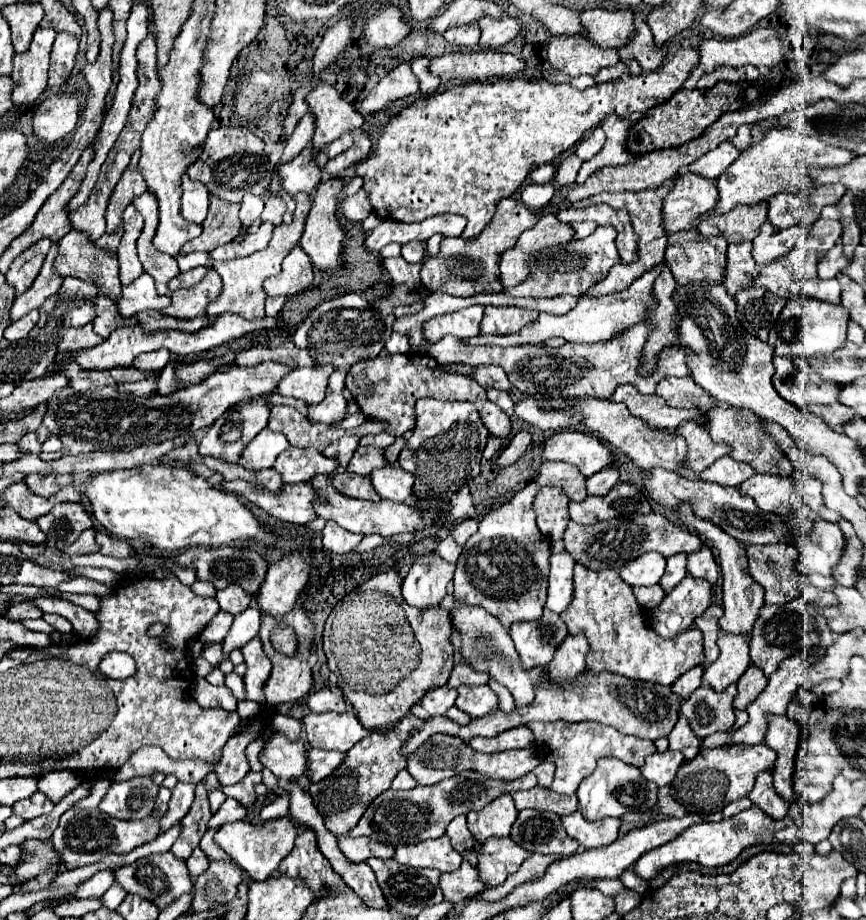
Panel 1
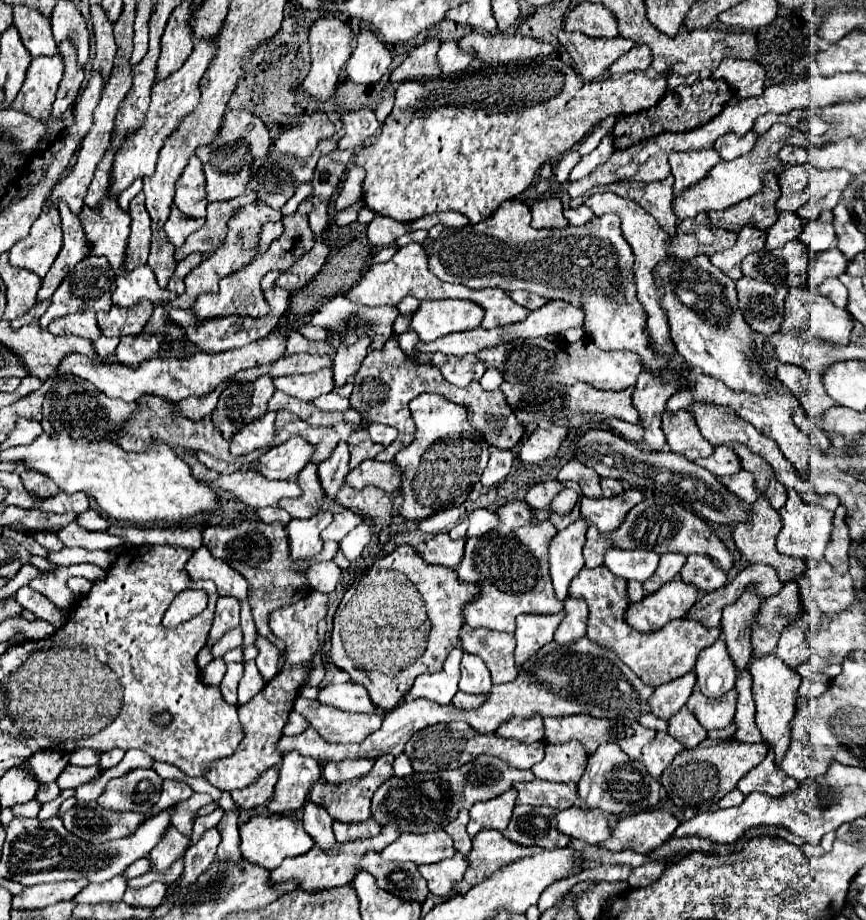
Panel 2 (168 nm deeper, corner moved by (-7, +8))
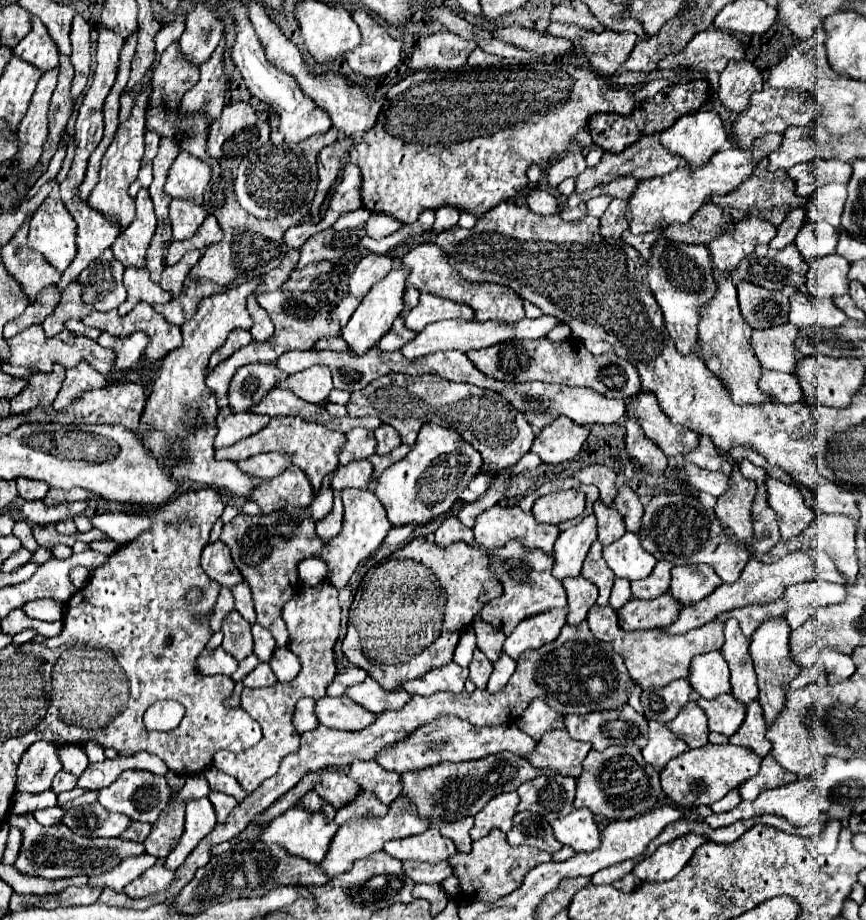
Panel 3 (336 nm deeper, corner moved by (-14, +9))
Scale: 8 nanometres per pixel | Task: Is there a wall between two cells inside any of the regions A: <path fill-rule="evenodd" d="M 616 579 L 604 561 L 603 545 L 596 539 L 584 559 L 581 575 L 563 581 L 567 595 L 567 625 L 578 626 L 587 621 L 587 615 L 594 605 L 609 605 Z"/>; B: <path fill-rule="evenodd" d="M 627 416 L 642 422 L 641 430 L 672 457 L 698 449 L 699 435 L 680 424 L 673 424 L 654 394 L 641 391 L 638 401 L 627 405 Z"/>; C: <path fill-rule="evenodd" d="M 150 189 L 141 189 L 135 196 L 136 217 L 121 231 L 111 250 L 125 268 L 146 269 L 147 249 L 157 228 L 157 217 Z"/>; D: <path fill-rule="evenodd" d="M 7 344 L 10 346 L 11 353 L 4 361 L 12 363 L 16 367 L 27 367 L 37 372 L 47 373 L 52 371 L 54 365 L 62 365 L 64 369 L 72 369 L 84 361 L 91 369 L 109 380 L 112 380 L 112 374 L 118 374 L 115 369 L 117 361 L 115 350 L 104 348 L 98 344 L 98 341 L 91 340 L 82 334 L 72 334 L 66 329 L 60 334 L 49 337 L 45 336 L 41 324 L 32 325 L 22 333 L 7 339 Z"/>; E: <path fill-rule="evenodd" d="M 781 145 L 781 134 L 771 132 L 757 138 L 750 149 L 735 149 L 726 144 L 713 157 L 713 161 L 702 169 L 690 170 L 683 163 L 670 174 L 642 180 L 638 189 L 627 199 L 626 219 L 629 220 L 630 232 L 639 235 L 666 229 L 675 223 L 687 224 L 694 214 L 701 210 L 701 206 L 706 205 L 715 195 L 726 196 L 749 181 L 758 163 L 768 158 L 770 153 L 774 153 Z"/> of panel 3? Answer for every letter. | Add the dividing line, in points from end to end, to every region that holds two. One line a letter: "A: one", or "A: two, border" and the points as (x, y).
A: two, border (580, 575), (597, 588), (596, 604)
B: one
C: one
D: one
E: one

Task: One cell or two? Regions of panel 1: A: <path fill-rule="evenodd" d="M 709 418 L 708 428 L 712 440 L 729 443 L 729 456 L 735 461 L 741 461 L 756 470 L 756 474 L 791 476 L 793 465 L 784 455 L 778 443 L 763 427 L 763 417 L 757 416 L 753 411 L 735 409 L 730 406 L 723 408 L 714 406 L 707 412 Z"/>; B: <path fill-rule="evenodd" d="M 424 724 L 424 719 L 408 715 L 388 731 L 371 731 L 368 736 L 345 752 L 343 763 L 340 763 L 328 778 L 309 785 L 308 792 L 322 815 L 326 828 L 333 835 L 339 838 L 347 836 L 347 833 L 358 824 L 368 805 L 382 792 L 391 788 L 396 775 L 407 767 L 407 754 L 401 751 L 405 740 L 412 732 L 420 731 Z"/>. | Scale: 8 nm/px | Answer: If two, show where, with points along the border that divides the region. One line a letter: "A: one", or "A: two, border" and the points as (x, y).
A: one
B: one

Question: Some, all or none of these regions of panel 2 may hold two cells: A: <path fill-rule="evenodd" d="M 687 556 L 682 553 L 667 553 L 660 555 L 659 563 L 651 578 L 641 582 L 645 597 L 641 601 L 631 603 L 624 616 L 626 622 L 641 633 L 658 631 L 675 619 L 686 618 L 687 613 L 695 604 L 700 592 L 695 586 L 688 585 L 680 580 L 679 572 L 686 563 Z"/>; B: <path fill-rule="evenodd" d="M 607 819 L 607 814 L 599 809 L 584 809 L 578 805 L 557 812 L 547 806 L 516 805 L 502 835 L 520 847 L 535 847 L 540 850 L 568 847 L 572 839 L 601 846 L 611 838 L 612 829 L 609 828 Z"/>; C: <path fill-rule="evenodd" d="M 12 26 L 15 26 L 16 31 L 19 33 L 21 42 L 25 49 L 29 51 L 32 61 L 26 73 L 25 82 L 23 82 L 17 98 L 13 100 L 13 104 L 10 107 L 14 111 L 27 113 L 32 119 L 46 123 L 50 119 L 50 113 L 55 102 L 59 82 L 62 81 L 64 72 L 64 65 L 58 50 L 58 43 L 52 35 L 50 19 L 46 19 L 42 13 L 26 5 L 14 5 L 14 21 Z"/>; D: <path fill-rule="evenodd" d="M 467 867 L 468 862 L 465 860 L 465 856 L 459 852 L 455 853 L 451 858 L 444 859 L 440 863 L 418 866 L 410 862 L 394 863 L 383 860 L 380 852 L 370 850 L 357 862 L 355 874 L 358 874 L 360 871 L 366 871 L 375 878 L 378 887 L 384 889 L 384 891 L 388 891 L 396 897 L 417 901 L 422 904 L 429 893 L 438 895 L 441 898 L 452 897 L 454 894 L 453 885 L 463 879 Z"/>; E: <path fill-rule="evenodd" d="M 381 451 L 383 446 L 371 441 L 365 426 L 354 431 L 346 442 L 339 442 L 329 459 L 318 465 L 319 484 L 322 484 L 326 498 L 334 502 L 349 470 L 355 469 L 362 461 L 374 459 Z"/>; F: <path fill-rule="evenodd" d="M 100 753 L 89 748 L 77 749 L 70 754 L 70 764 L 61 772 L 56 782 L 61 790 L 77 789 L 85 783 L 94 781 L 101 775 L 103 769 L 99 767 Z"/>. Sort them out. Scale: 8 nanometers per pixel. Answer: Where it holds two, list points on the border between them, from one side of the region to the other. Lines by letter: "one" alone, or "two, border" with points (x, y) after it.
A: two, border (679, 578), (669, 580), (653, 592), (646, 594)
B: two, border (556, 812), (554, 814), (555, 827), (566, 834), (571, 840)
C: two, border (59, 54), (41, 55), (32, 58)
D: two, border (418, 866), (418, 873), (425, 880), (430, 892)
E: two, border (346, 442), (349, 448), (348, 466), (350, 468)
F: two, border (70, 764), (74, 763), (83, 766), (97, 765)

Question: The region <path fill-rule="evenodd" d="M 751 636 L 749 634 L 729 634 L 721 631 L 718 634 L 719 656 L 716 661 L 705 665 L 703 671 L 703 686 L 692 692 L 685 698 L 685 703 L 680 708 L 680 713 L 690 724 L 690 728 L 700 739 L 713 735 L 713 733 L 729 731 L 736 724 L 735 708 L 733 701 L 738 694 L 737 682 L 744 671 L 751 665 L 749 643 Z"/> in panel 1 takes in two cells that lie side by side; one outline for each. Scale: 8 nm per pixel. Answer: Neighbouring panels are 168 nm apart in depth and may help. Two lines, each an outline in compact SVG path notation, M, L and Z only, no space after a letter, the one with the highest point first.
M721 631L718 634L719 656L716 661L705 665L703 682L722 691L732 683L737 683L744 671L751 665L749 634L729 634Z
M732 683L722 691L703 684L685 698L680 713L690 724L690 728L700 739L713 733L729 731L736 724L733 701L738 694L737 683Z

